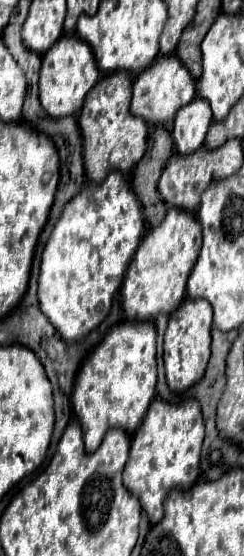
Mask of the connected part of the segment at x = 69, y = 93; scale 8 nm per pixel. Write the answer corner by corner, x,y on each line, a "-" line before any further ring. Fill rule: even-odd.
62,35
44,55
40,67
40,103
52,117
66,117
76,115
82,109
86,93
96,85
100,77
98,65
94,61
94,53
86,41
76,35

